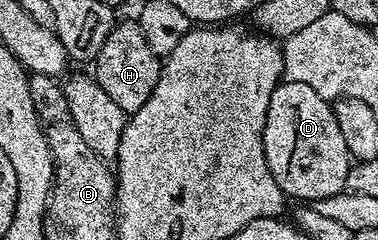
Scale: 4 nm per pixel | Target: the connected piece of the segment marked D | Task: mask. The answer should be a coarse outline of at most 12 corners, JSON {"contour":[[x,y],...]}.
{"contour":[[271,93],[262,148],[283,196],[321,201],[352,168],[333,106]]}

